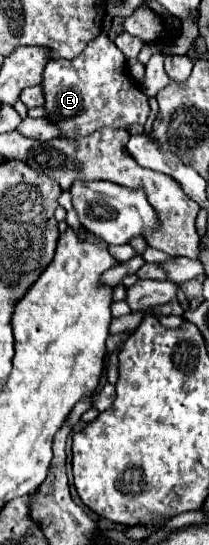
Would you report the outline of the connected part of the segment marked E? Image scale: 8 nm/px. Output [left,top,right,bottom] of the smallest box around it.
[42,33,150,141]

